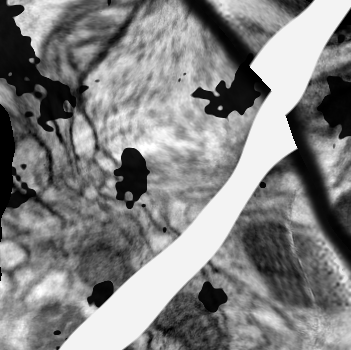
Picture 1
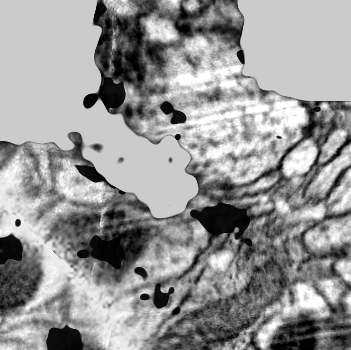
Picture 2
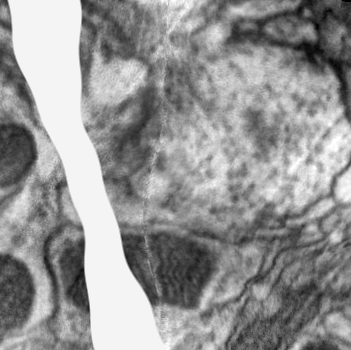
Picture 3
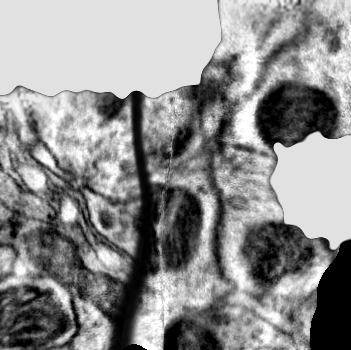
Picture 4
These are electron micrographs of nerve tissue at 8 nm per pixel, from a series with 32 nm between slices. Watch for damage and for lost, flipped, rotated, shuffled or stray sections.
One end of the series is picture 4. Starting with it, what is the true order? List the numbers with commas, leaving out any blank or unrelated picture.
4, 3, 1, 2

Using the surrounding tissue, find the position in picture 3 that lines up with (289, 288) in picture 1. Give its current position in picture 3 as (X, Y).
(177, 291)

